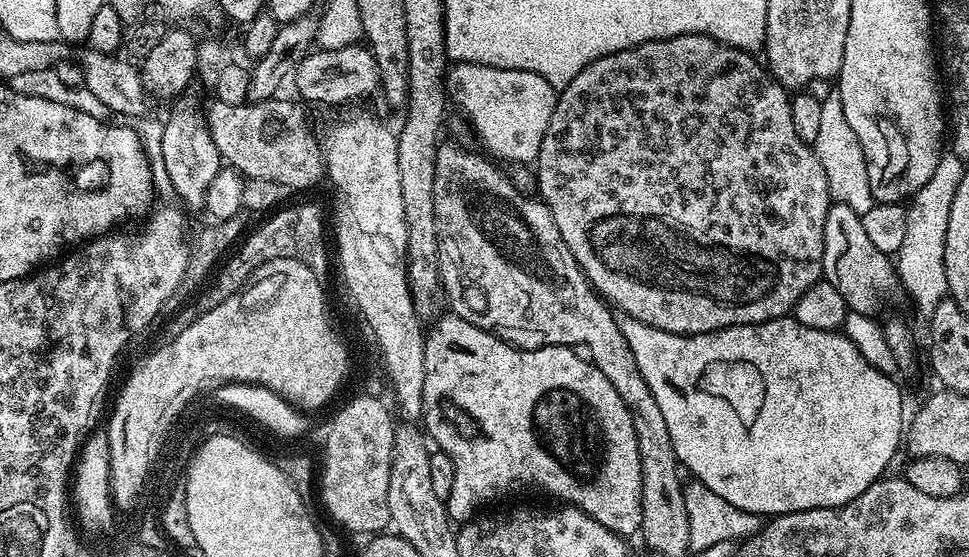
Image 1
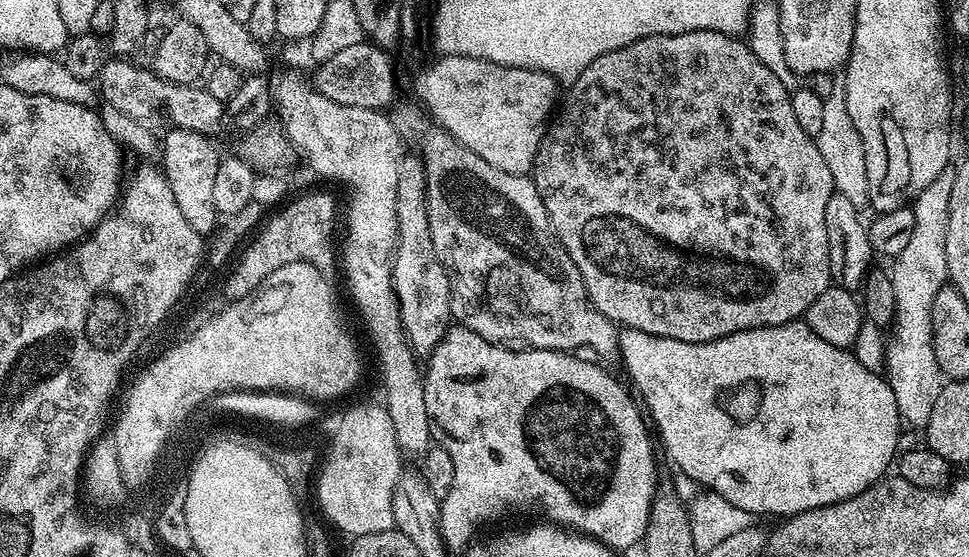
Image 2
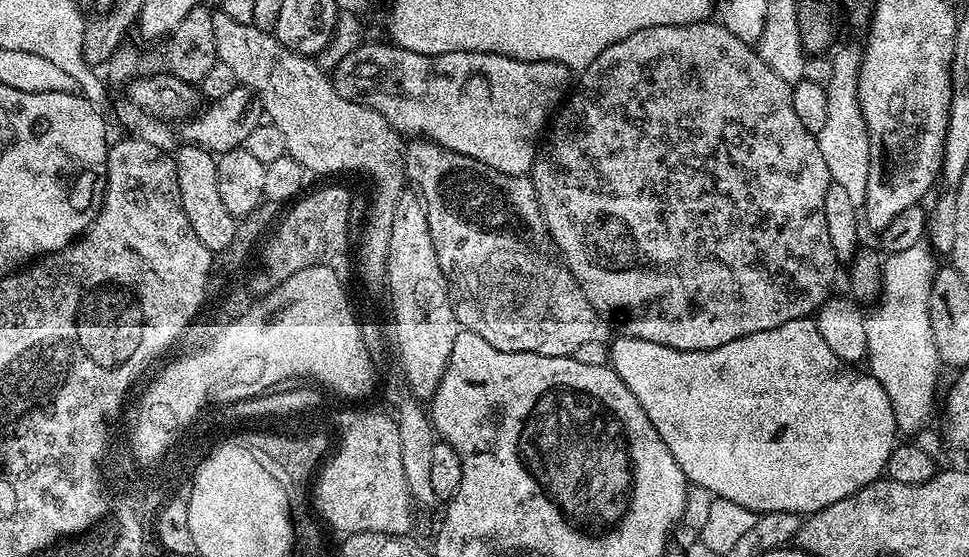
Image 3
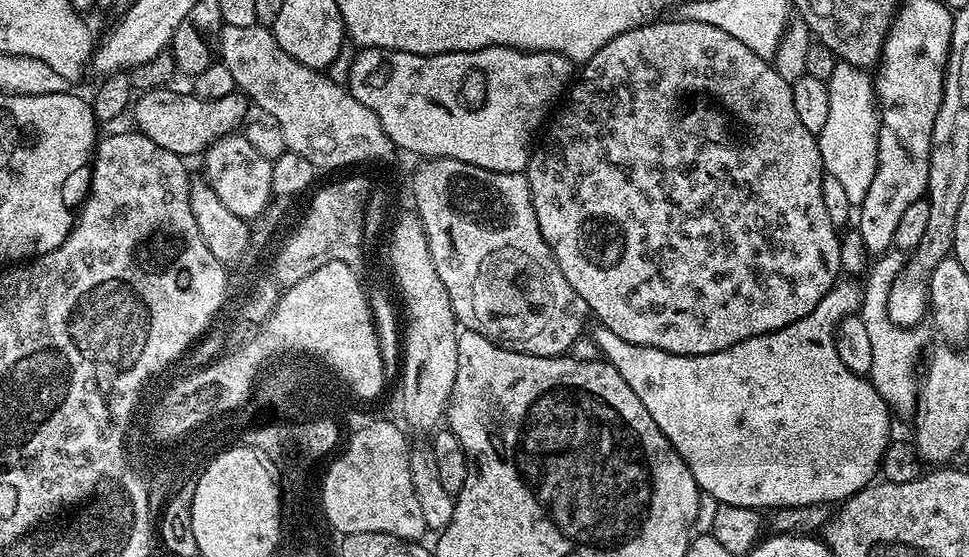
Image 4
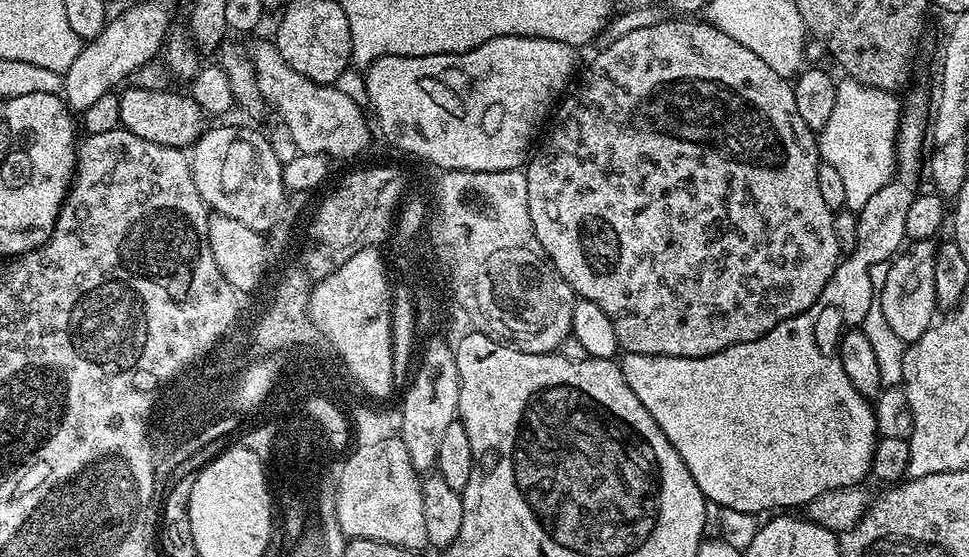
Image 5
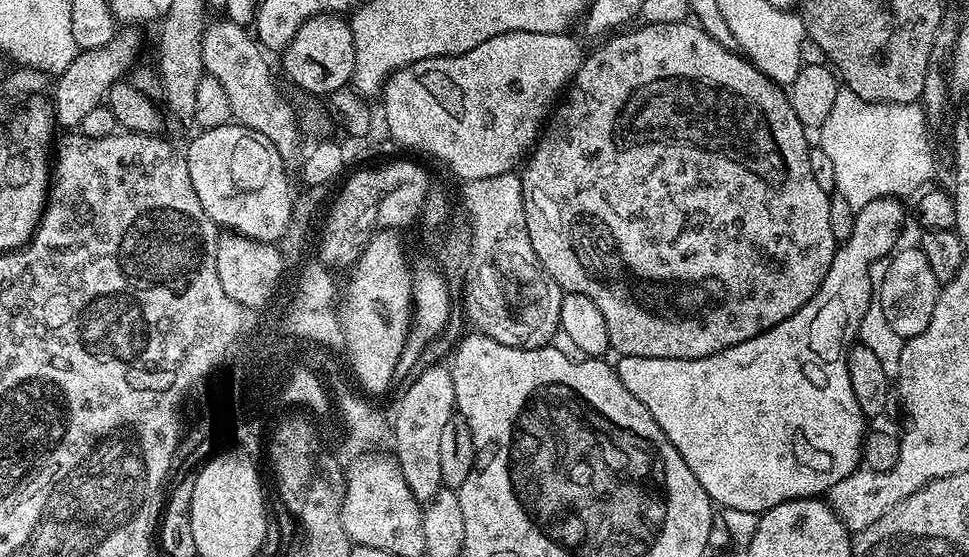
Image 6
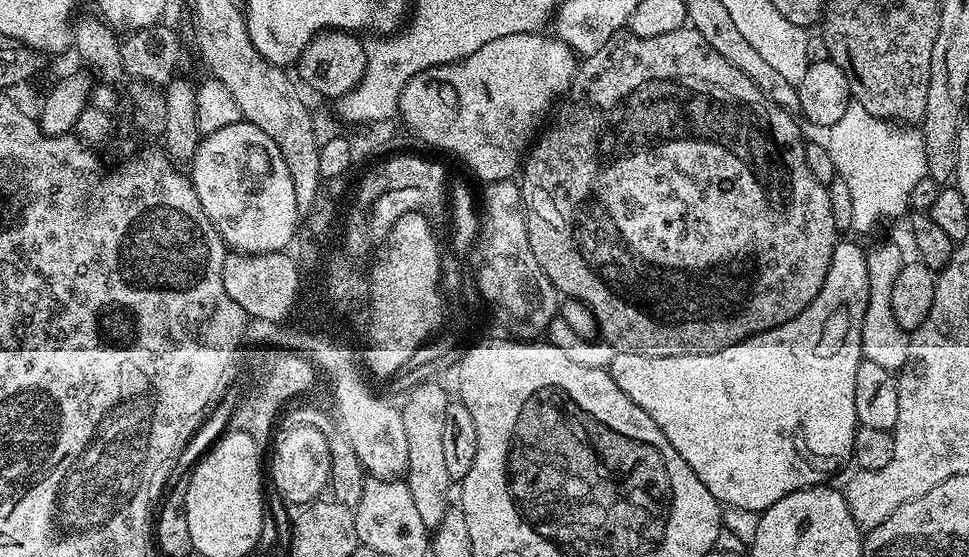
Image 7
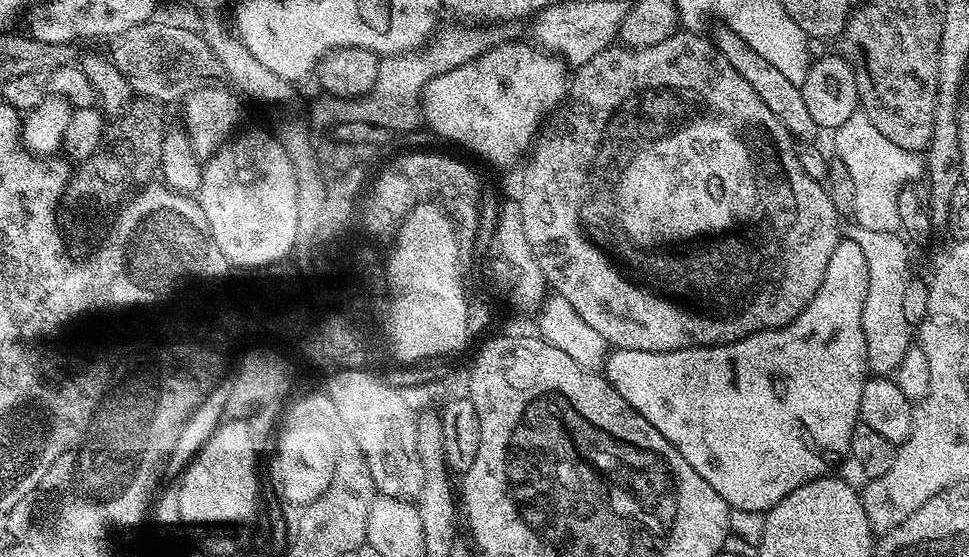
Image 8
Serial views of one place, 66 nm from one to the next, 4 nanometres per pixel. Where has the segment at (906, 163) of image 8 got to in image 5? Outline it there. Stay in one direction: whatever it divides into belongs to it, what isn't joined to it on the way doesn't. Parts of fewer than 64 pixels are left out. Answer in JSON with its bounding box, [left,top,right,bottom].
[818,78,902,210]

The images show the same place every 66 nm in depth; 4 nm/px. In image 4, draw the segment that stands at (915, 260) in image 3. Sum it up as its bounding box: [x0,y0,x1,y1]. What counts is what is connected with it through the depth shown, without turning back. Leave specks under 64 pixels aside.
[858,250,924,417]

